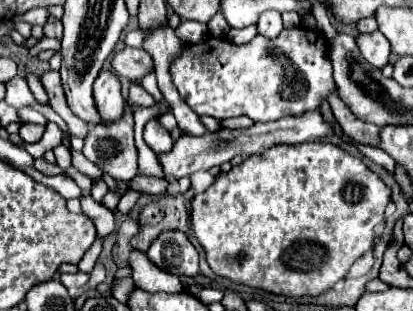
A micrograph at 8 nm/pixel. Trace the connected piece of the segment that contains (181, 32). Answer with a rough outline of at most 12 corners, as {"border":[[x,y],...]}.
{"border":[[193,20],[175,29],[183,43],[196,44],[206,37],[207,27]]}

